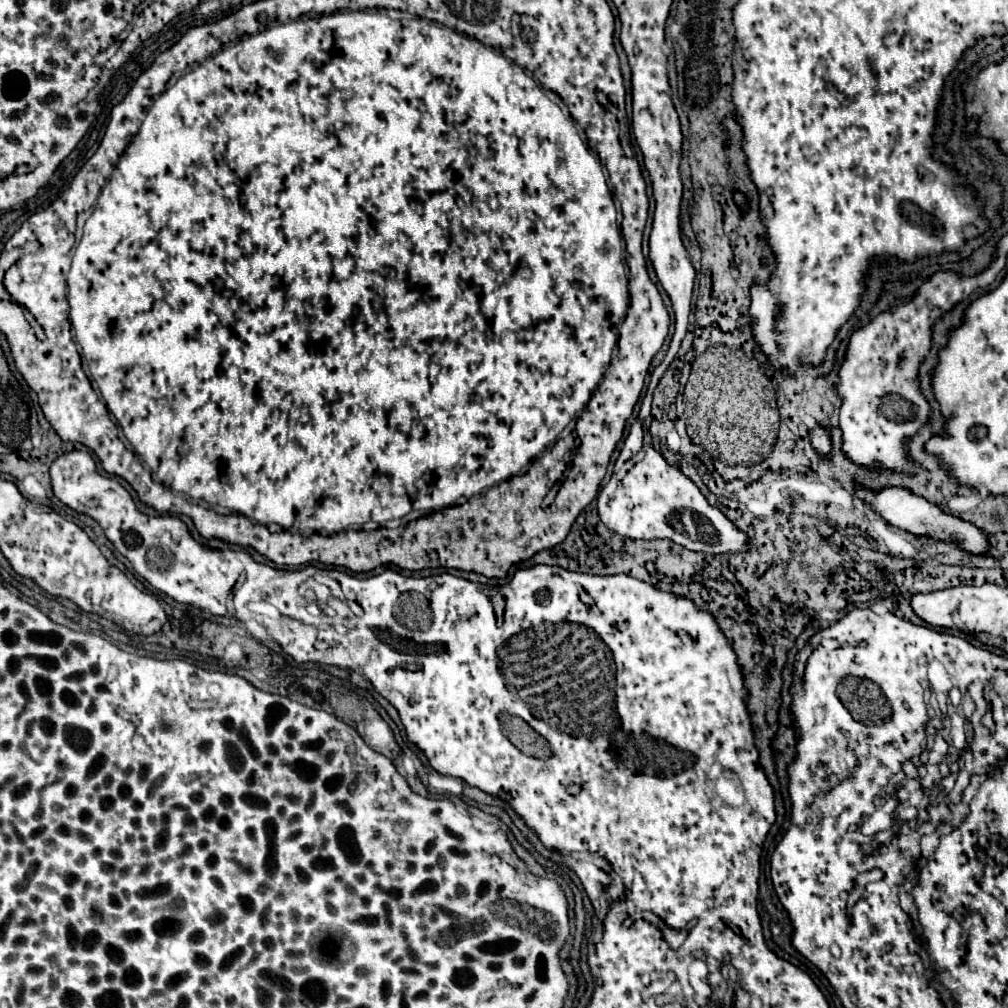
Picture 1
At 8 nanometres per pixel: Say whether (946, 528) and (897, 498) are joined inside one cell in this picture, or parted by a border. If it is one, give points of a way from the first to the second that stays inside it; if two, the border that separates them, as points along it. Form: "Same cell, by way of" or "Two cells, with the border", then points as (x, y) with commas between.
Same cell, by way of (920, 513)

